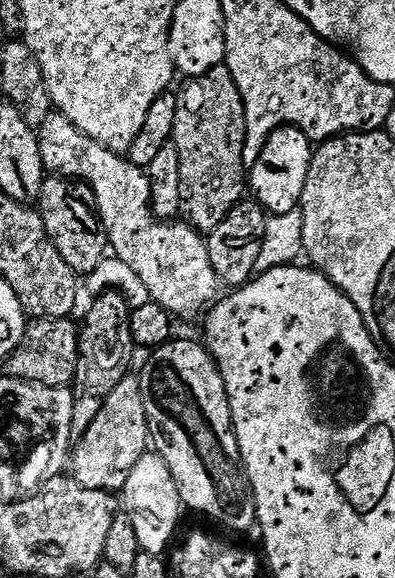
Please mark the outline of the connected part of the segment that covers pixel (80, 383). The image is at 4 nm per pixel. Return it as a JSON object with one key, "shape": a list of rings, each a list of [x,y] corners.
{"shape":[[[104,291],[96,297],[97,301],[88,309],[88,314],[84,317],[84,325],[79,326],[80,330],[80,362],[76,364],[76,380],[74,382],[74,392],[76,394],[76,403],[72,406],[71,432],[76,435],[83,435],[85,431],[98,419],[98,411],[106,403],[106,399],[118,387],[120,380],[129,372],[128,364],[132,361],[132,349],[134,342],[132,332],[130,331],[130,308],[123,297],[117,291]]]}

